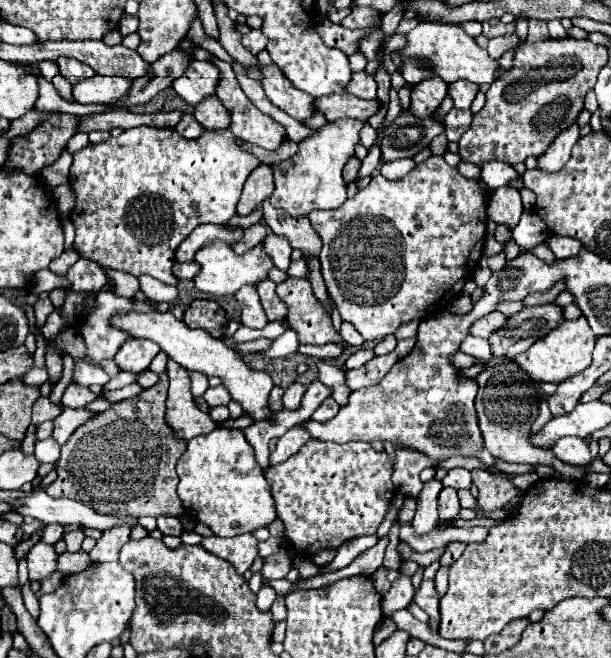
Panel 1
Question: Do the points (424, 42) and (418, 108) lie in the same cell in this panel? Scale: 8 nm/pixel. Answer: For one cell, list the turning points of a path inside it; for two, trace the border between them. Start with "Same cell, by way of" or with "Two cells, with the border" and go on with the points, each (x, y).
Two cells, with the border (413, 85), (418, 85), (419, 82), (422, 82), (423, 80), (432, 77), (443, 78), (443, 80), (448, 85)

